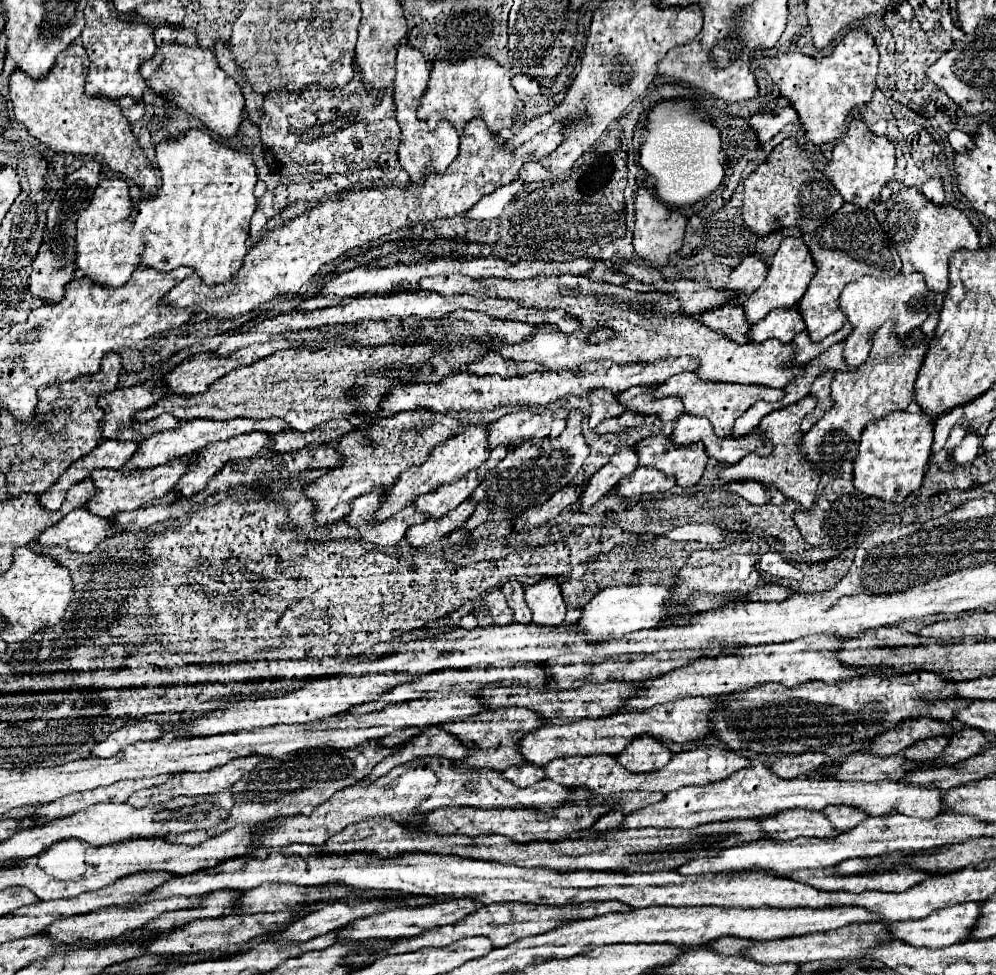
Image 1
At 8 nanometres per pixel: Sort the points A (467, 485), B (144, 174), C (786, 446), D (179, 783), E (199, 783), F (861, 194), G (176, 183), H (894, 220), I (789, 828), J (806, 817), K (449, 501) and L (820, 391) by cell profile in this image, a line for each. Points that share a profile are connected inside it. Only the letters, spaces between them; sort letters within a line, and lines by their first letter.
A K
B
C
D E
F
G
H
I J
L

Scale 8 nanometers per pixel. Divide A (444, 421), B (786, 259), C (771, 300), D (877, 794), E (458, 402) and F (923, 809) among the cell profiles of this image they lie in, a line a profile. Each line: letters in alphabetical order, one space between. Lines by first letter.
A
B C
D F
E

